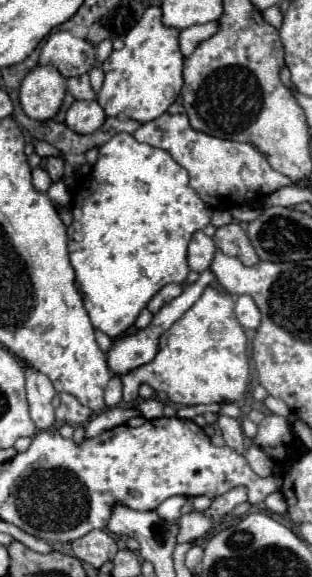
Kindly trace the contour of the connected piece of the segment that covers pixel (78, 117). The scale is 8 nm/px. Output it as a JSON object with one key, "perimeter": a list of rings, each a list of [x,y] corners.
{"perimeter":[[[76,100],[66,112],[66,126],[78,134],[90,134],[102,126],[104,118],[104,110],[96,100]]]}

